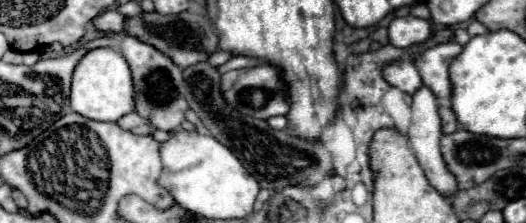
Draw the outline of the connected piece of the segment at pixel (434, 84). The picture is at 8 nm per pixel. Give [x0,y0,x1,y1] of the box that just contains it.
[414,43,462,97]

